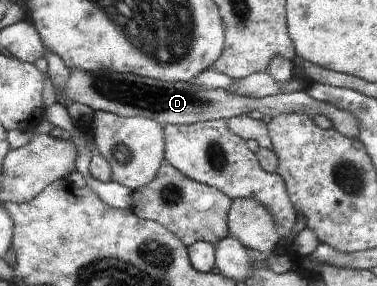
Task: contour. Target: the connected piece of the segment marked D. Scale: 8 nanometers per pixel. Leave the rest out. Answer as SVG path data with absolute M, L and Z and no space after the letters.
M69 68L71 74L66 84L56 87L57 102L65 106L69 102L82 103L94 111L106 111L119 117L148 117L161 125L189 125L200 121L231 119L258 110L268 116L288 113L308 113L311 117L324 114L333 122L333 128L344 136L357 137L360 132L359 118L349 110L314 100L306 90L280 93L267 97L249 97L233 93L228 89L205 89L190 81L166 82L149 79L132 73L118 73L106 68L98 71L80 71Z

